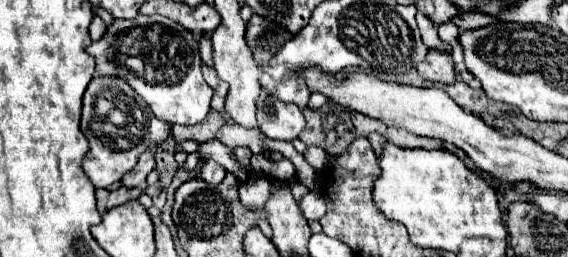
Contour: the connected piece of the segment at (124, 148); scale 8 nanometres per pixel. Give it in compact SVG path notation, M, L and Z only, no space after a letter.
M95 77L95 79L89 83L89 87L87 87L85 95L83 95L81 131L83 131L83 135L85 135L87 141L89 141L89 151L87 151L85 159L83 159L83 171L85 171L85 175L91 179L91 183L93 183L95 187L109 187L109 185L113 185L115 181L119 181L127 171L131 171L131 167L137 163L137 159L139 159L139 155L141 155L143 151L155 149L157 145L165 143L167 137L169 137L169 133L171 133L171 125L165 123L165 121L161 121L161 119L157 119L157 117L151 113L151 109L143 103L141 109L143 109L145 121L143 121L141 127L137 125L137 121L126 123L126 115L119 109L114 108L111 110L106 118L106 120L111 122L111 137L107 137L107 135L109 135L109 123L95 115L95 101L97 101L99 97L107 95L107 93L109 93L111 89L115 89L115 87L119 87L121 91L127 91L127 89L129 89L129 85L127 85L125 81L121 81L121 79Z

